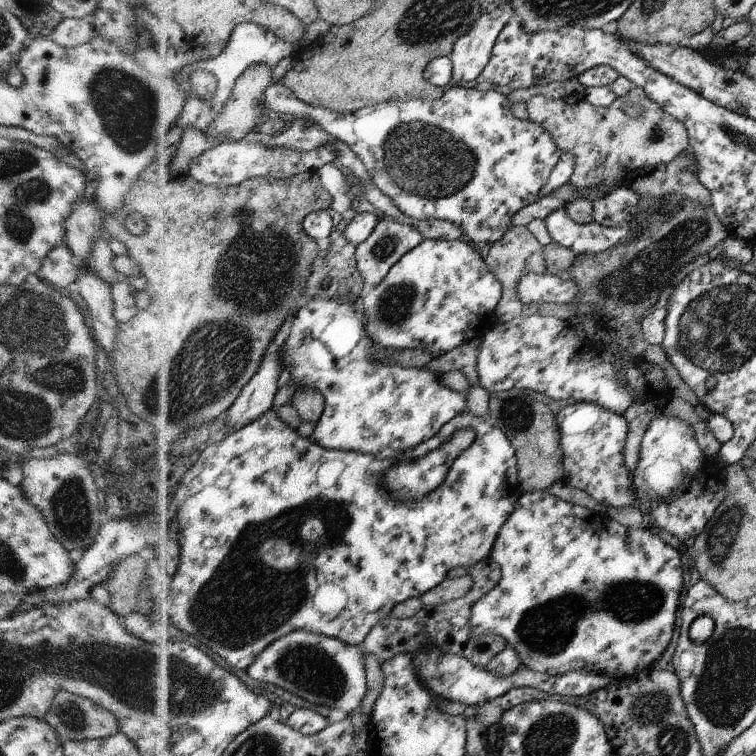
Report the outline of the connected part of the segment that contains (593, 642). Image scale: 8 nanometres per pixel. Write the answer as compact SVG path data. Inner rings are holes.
M534 490L528 493L522 492L517 503L517 509L510 516L509 521L502 526L498 532L497 542L493 546L491 556L496 559L501 567L501 581L490 590L489 594L484 594L480 602L474 604L472 610L472 630L476 634L496 634L506 639L509 646L512 646L520 659L522 666L530 668L532 671L547 674L564 674L568 670L594 670L602 674L614 674L618 677L630 677L648 669L652 662L656 662L663 656L672 636L674 636L674 626L676 626L676 610L680 604L680 594L684 588L684 570L682 570L682 560L680 554L666 544L658 532L652 527L646 528L626 528L609 517L598 512L592 512L579 505L565 502L549 494L549 490Z

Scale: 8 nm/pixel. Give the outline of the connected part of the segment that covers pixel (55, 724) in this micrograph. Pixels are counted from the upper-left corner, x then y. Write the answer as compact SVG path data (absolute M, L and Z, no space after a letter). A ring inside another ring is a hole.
M67 691L54 698L44 720L58 732L63 744L70 740L109 738L119 732L114 714Z

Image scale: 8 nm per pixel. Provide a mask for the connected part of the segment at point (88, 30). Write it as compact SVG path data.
M64 18L62 23L49 35L49 38L64 47L80 47L96 37L90 18Z

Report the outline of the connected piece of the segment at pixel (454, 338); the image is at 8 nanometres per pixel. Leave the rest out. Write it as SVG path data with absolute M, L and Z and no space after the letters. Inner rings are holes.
M424 240L421 245L410 250L406 257L398 262L382 285L362 300L367 330L371 340L380 348L390 351L406 349L428 350L433 358L440 357L454 348L472 340L482 340L495 328L498 319L496 310L501 303L503 292L488 264L477 252L477 245L469 245L459 240Z

